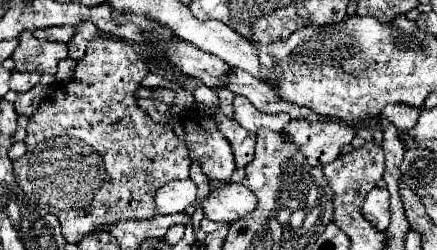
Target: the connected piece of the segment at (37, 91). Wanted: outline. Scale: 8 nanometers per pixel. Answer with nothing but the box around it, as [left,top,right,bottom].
[16,74,56,116]

